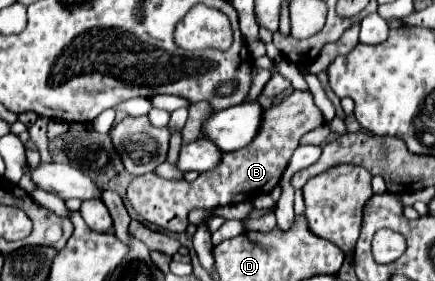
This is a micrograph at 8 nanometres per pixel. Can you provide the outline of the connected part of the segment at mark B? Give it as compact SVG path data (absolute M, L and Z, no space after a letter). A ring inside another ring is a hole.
M295 90L289 98L263 108L261 112L261 126L255 138L235 152L225 152L219 166L207 172L201 172L199 178L191 184L183 180L165 180L157 174L143 174L135 176L127 188L127 200L135 208L135 212L147 220L169 232L185 232L189 226L187 214L193 208L217 208L227 204L239 204L245 200L255 200L257 196L269 194L281 180L285 166L293 150L299 146L299 140L309 130L323 124L323 114L315 106L311 92Z

